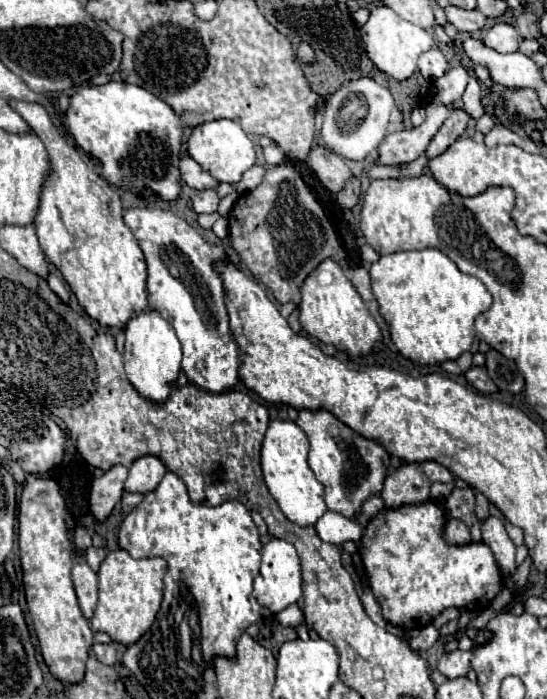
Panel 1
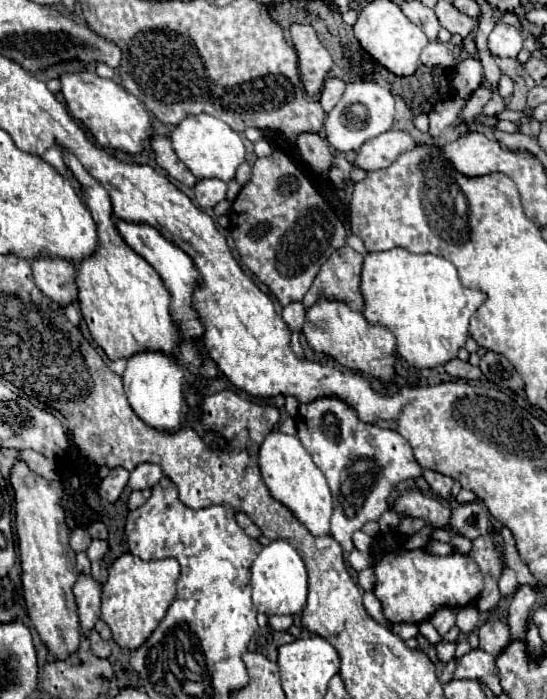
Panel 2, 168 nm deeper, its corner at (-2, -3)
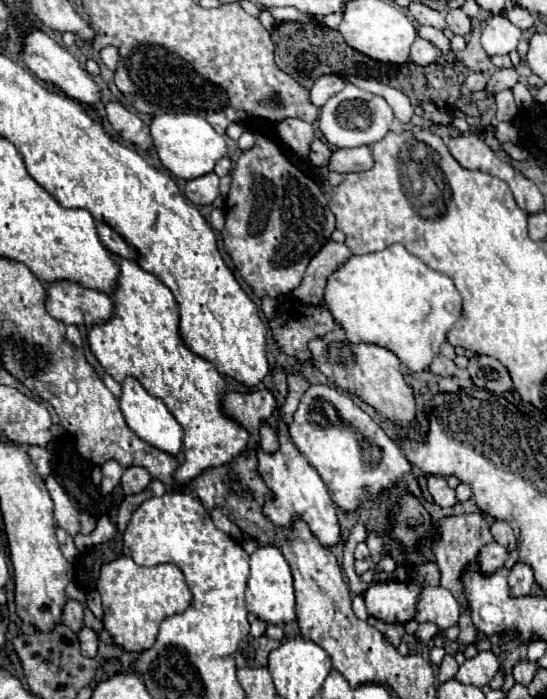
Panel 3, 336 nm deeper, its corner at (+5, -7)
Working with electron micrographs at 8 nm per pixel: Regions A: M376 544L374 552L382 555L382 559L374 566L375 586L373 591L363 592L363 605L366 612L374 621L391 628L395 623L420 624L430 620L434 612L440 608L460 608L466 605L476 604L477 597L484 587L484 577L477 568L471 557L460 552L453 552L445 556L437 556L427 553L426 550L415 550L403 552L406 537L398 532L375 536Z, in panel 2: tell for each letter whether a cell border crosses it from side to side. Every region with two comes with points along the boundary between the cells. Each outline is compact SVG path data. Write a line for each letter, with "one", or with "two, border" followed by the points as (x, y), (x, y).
A: two, border (373, 591), (380, 604), (383, 616), (391, 623)

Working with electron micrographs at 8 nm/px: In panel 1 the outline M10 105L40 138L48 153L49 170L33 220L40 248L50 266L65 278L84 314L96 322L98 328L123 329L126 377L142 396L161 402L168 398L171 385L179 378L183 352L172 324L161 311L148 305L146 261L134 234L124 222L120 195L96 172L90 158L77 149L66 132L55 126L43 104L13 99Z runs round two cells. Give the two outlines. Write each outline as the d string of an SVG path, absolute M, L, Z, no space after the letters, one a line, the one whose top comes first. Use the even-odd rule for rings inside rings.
M13 99L11 108L26 121L31 131L40 138L46 148L49 170L42 184L40 202L33 220L40 248L50 266L65 278L70 291L83 307L84 314L100 329L119 327L124 329L131 315L149 310L145 292L147 265L134 234L123 219L123 205L117 192L96 172L90 158L77 149L62 128L55 126L50 111L43 104Z
M156 308L139 311L131 315L128 323L123 329L126 341L124 355L124 366L126 377L142 396L161 402L168 398L171 392L171 385L176 383L181 372L181 360L183 352L181 342L174 331L172 324L166 320L165 315Z

